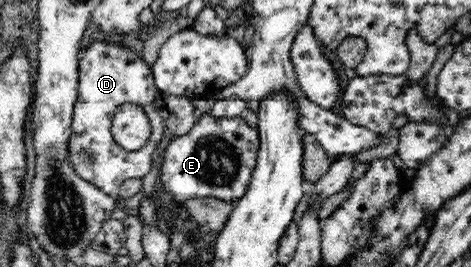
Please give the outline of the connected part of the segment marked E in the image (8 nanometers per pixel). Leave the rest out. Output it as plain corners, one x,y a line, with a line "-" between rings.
201,113
190,133
169,139
164,146
159,176
162,189
170,199
179,202
200,197
217,197
222,201
235,203
240,197
244,197
250,185
258,149
260,136
257,127
250,127
243,115
218,118

